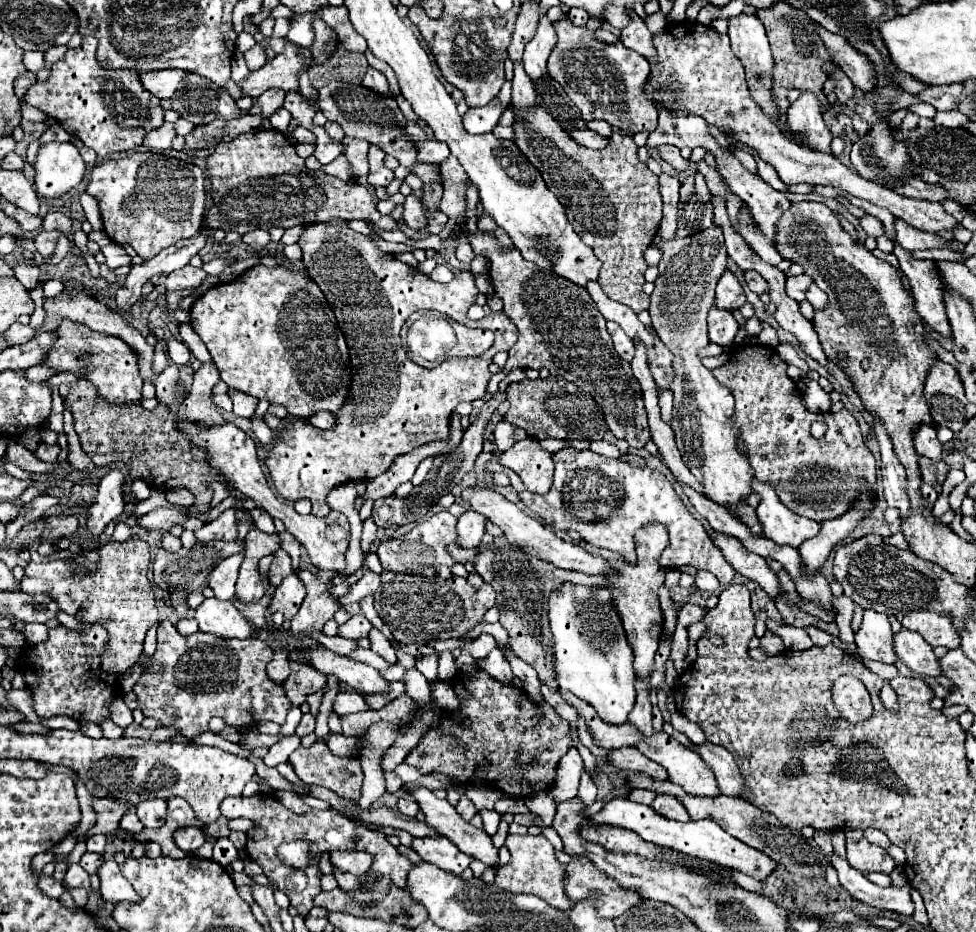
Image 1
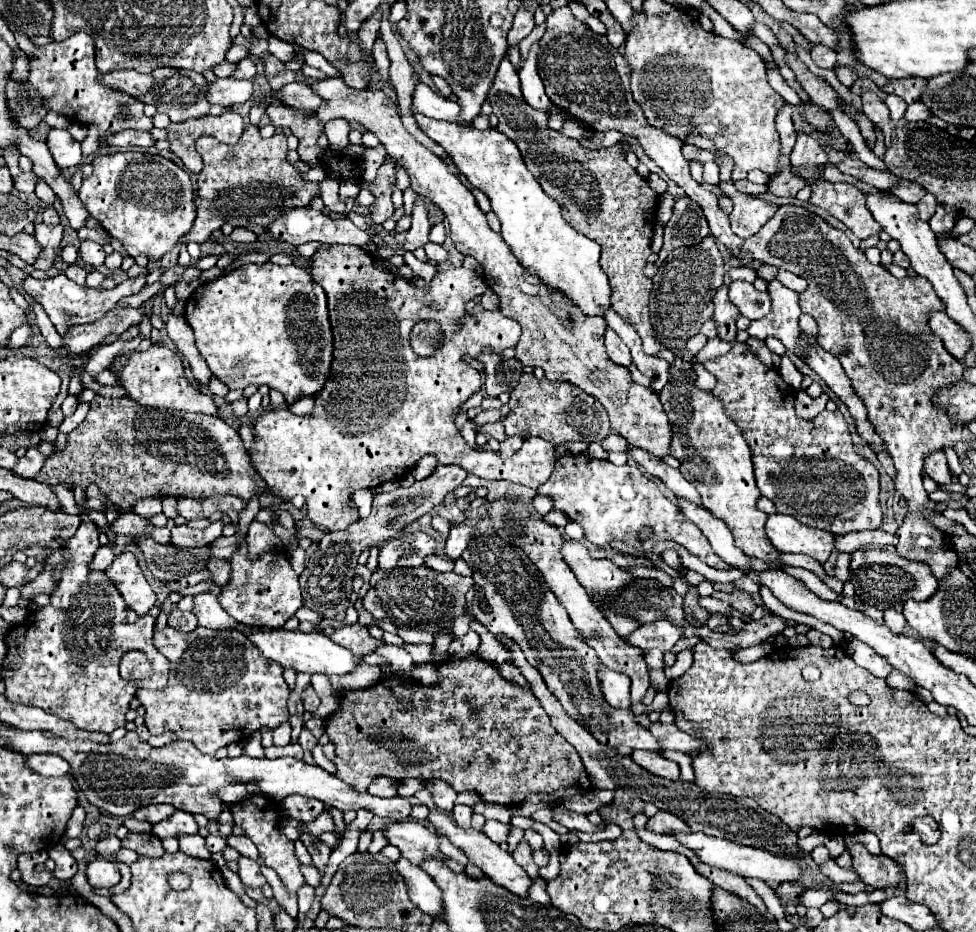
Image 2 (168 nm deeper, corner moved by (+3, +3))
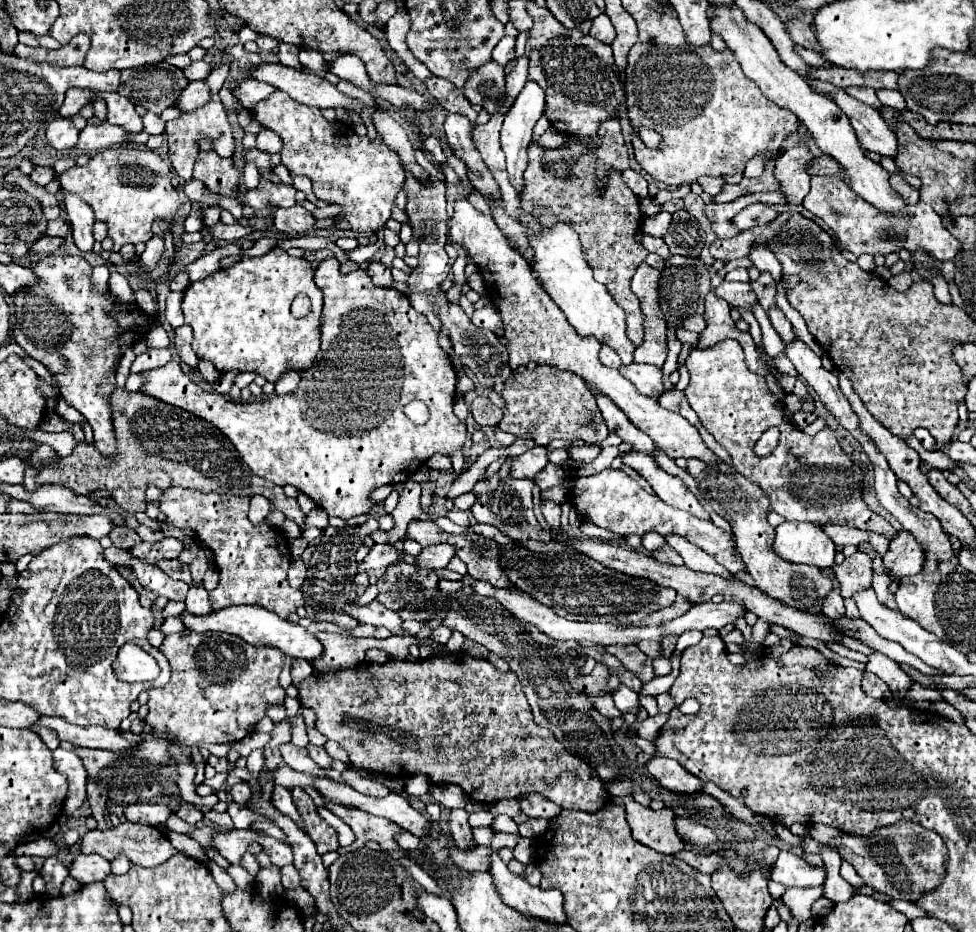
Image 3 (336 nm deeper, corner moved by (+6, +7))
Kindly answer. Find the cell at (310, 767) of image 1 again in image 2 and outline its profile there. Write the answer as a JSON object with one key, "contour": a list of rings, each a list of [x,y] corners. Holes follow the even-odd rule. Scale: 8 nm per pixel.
{"contour":[[[479,656],[447,658],[437,664],[437,684],[423,686],[411,678],[385,676],[365,690],[349,690],[339,700],[339,710],[325,718],[325,732],[335,744],[337,778],[363,792],[371,780],[387,776],[393,780],[439,778],[453,786],[455,792],[477,792],[481,800],[503,806],[517,806],[529,794],[549,794],[565,800],[591,790],[589,776],[575,748],[559,736],[529,688],[505,680],[497,666],[483,662]]]}

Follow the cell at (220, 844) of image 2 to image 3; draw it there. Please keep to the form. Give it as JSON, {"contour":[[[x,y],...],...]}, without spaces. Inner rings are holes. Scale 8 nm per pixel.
{"contour":[[[176,813],[171,814],[166,825],[169,830],[182,834],[188,834],[192,832],[195,828],[195,826],[189,825],[188,823],[180,819],[178,816],[176,816]]]}

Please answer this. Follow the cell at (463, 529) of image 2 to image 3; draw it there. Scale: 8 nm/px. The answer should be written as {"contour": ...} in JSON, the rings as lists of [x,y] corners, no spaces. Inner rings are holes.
{"contour":[[[434,544],[434,546],[426,546],[422,550],[420,556],[416,556],[416,564],[420,568],[446,568],[448,562],[454,558],[456,548],[452,544]]]}

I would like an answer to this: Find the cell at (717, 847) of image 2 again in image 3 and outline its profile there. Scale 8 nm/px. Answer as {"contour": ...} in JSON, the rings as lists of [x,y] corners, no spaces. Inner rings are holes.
{"contour":[[[782,850],[774,866],[766,866],[764,874],[784,886],[818,886],[824,882],[824,868],[808,864],[804,858]]]}

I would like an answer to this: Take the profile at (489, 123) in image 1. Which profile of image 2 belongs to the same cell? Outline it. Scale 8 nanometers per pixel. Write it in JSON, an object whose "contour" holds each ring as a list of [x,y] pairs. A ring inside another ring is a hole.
{"contour":[[[419,82],[413,92],[413,102],[411,102],[411,112],[419,112],[423,116],[435,118],[435,120],[447,120],[455,122],[459,116],[459,104],[451,102],[437,92],[433,92],[427,84]]]}

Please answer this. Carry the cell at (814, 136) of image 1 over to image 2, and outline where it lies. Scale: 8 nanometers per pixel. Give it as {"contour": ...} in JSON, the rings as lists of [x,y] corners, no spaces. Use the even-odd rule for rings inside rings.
{"contour":[[[799,132],[797,144],[791,152],[791,166],[799,168],[799,176],[805,180],[805,184],[813,184],[817,180],[815,168],[823,168],[827,162],[825,148],[813,136]]]}

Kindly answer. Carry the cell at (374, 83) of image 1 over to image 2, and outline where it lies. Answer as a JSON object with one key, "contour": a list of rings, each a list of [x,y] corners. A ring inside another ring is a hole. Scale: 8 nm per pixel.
{"contour":[[[325,78],[309,86],[315,88],[319,96],[323,96],[323,108],[317,112],[321,122],[343,118],[347,122],[355,120],[357,124],[363,124],[379,138],[387,154],[391,154],[397,164],[405,168],[415,194],[429,198],[443,210],[445,218],[449,220],[451,240],[457,252],[473,256],[481,264],[485,282],[499,296],[499,310],[503,316],[519,322],[523,328],[521,340],[515,346],[515,358],[523,366],[541,366],[545,370],[545,378],[551,382],[569,380],[587,394],[595,396],[609,414],[613,434],[623,436],[629,444],[645,448],[659,458],[669,456],[673,428],[659,402],[659,396],[649,388],[635,384],[627,368],[615,366],[607,358],[603,344],[603,332],[607,328],[605,320],[599,316],[583,316],[579,308],[575,308],[563,294],[551,292],[547,286],[543,286],[541,280],[537,280],[537,276],[523,270],[519,260],[511,256],[511,248],[507,248],[501,234],[493,232],[487,224],[487,218],[479,210],[471,190],[449,170],[449,166],[439,156],[435,156],[407,132],[393,100],[381,90],[353,90],[341,78]],[[567,316],[573,316],[575,320],[567,320]]]}

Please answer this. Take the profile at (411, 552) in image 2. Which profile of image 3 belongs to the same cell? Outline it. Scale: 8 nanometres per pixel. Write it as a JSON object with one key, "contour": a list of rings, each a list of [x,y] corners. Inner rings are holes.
{"contour":[[[374,544],[364,562],[358,564],[358,572],[366,570],[378,570],[378,568],[388,568],[392,564],[398,564],[400,558],[404,558],[404,550],[396,550],[392,544]]]}

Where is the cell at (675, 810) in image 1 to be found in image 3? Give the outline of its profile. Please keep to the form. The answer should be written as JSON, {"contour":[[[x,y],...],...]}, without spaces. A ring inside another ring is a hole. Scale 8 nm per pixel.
{"contour":[[[610,796],[610,804],[622,804],[626,808],[632,836],[640,844],[662,854],[676,854],[684,850],[686,842],[676,832],[674,812],[670,808],[652,810],[634,802],[632,796]]]}

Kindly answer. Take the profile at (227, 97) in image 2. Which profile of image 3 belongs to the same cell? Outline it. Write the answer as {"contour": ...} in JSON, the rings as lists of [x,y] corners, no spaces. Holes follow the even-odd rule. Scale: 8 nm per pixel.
{"contour":[[[194,80],[188,84],[188,88],[184,88],[184,94],[180,94],[180,100],[176,102],[176,106],[186,112],[186,110],[196,110],[204,104],[208,104],[210,100],[210,86],[206,80]]]}

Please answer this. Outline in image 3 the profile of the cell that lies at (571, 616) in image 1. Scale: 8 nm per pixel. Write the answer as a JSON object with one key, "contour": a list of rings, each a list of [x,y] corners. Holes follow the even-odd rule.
{"contour":[[[620,684],[614,692],[612,692],[612,698],[614,698],[614,704],[620,712],[632,712],[636,714],[640,710],[640,704],[638,704],[638,694],[634,690],[630,690],[628,686]]]}

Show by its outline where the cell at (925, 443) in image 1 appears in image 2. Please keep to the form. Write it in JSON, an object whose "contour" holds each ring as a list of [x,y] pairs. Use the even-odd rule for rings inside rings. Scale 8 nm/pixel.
{"contour":[[[933,452],[925,458],[925,474],[933,478],[939,486],[951,484],[951,472],[947,468],[947,458],[943,452]]]}

